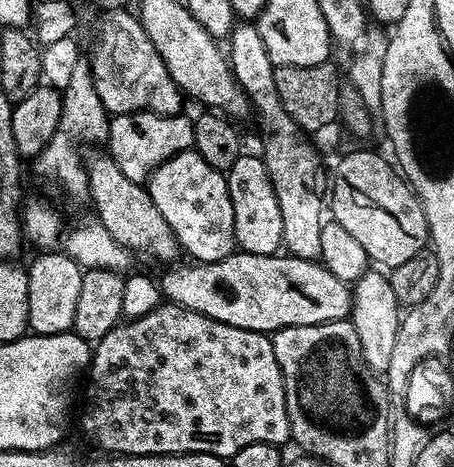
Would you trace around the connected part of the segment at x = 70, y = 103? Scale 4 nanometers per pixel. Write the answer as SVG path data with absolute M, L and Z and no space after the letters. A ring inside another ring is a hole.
M78 63L75 67L75 71L71 75L71 79L67 83L67 87L61 93L61 128L55 131L55 135L51 139L51 143L47 143L47 147L43 147L43 151L36 159L32 162L33 169L41 177L46 177L49 181L54 181L63 192L66 193L69 197L82 197L82 199L88 198L89 195L89 171L88 168L83 164L83 157L81 161L81 145L93 145L96 141L101 141L101 143L108 142L109 139L109 122L111 120L111 114L105 110L103 103L99 99L99 91L95 91L95 83L93 82L93 75L90 69L90 66L85 63Z

